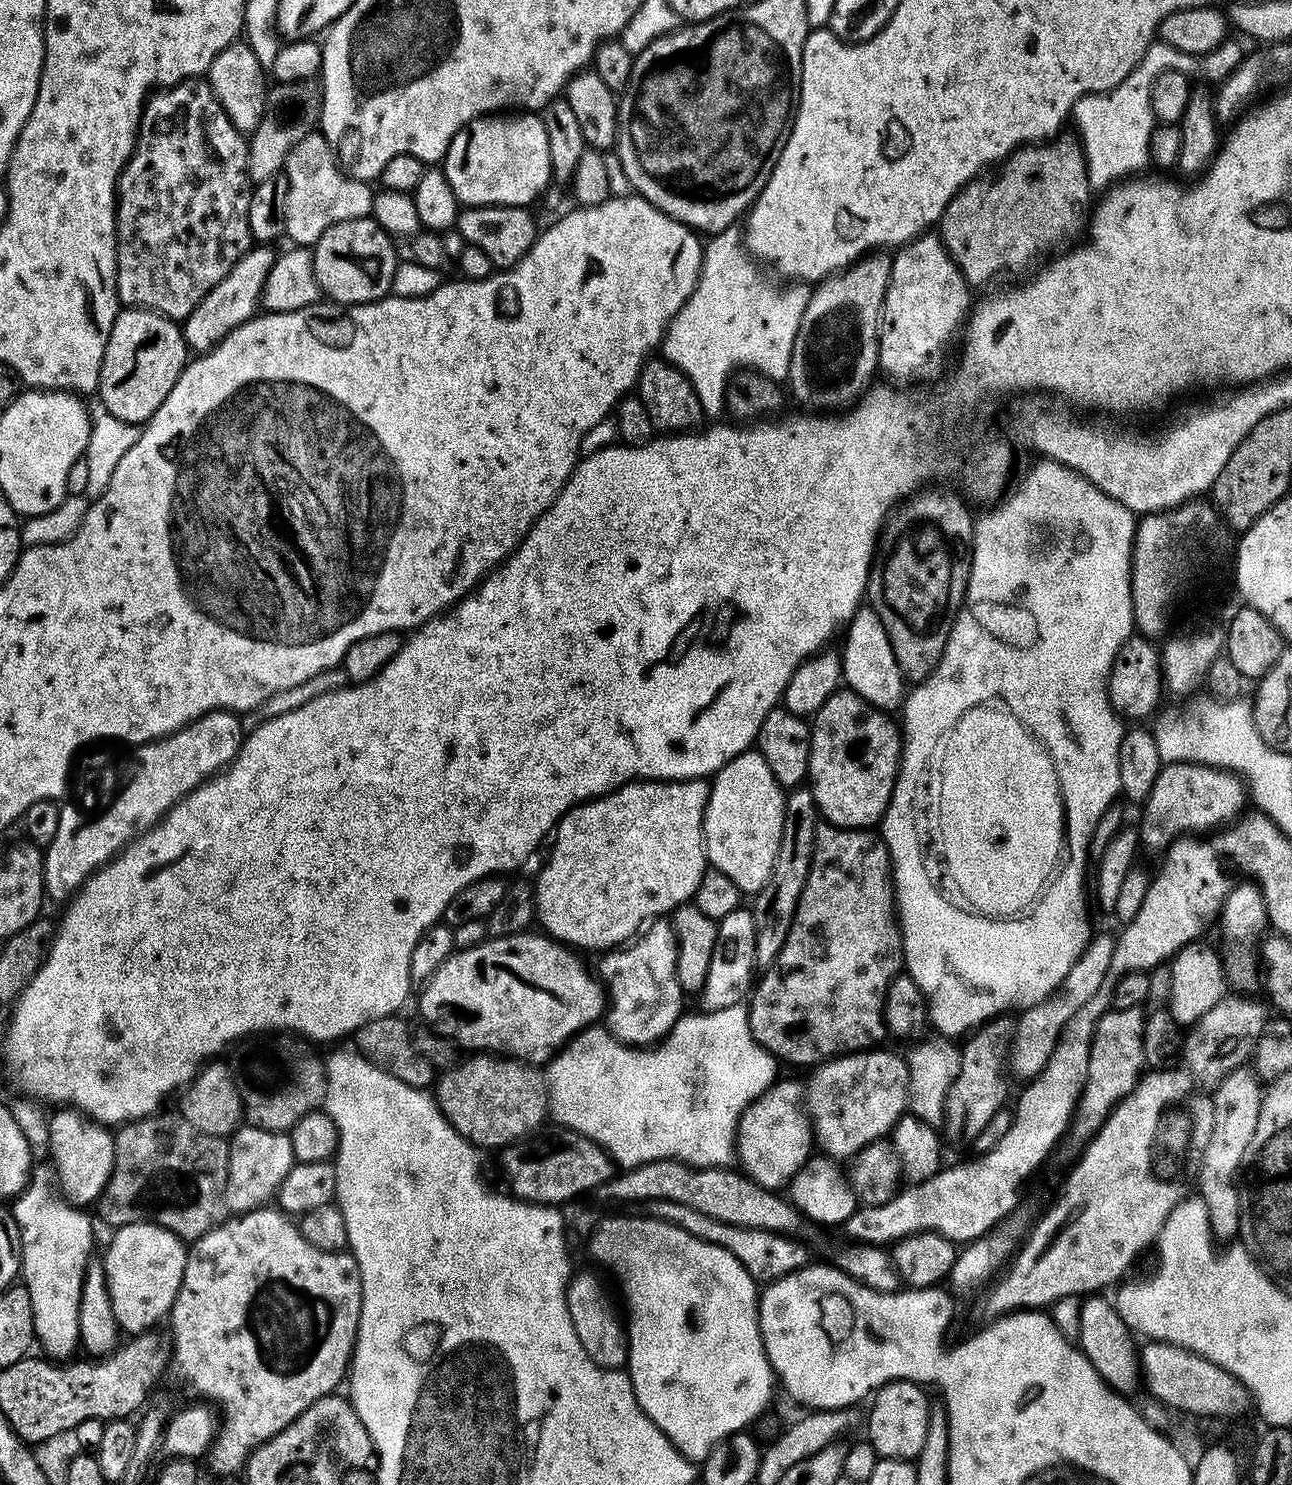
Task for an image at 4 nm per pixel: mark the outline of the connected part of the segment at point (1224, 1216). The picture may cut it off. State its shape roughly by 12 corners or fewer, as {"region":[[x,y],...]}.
{"region":[[1237,1069],[1215,1093],[1198,1181],[1213,1237],[1240,1231],[1244,1159],[1265,1093]]}

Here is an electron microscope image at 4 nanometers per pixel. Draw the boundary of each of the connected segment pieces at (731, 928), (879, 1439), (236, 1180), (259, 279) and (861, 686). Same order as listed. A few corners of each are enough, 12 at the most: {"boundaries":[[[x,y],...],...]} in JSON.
{"boundaries":[[[742,906],[718,921],[706,1012],[749,995],[757,971],[754,918]],[[910,1380],[871,1397],[867,1443],[877,1457],[915,1461],[930,1401]],[[244,1126],[228,1150],[233,1205],[263,1208],[297,1163],[291,1135]],[[249,248],[182,324],[210,351],[257,315],[277,258]],[[862,606],[846,625],[843,683],[899,709],[906,681],[882,618]]]}

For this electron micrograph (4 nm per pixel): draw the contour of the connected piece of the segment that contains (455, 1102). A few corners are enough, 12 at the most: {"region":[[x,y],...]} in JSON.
{"region":[[480,1054],[443,1073],[436,1102],[480,1150],[550,1116],[545,1073]]}

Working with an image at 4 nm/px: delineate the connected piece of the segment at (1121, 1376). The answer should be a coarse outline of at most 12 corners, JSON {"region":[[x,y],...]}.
{"region":[[1081,1299],[1076,1336],[1121,1394],[1142,1384],[1138,1344],[1115,1303]]}

